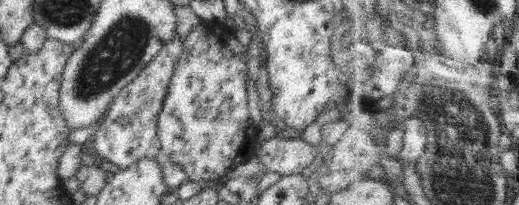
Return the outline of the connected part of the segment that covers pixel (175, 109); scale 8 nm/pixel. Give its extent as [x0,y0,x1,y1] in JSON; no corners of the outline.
[157,20,258,181]

